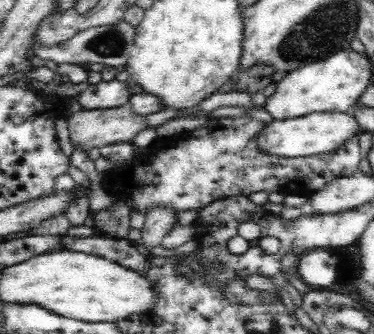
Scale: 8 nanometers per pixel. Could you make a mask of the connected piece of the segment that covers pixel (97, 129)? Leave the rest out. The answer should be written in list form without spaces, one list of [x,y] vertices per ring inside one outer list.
[[[131,105],[96,110],[82,109],[73,112],[67,124],[73,148],[83,148],[86,151],[90,148],[102,148],[108,144],[130,143],[138,132],[149,127],[146,125],[145,115],[135,112]]]

